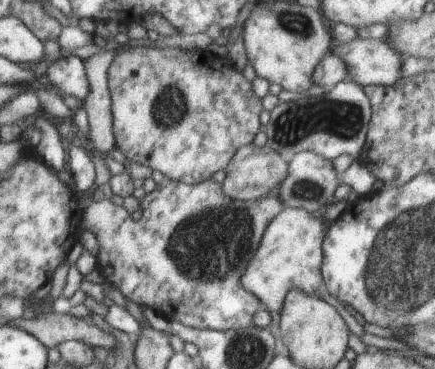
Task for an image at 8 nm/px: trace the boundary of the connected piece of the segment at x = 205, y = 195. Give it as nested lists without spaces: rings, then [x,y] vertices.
[[[213,179],[195,185],[168,181],[146,193],[141,202],[140,220],[134,220],[123,206],[117,206],[108,198],[92,201],[83,210],[83,219],[86,230],[91,230],[98,239],[96,270],[126,299],[139,305],[146,304],[164,318],[178,320],[186,327],[214,331],[256,327],[254,312],[260,308],[260,300],[242,288],[240,276],[256,256],[266,227],[285,206],[276,193],[261,199],[240,201],[226,196],[221,188],[222,184]]]

